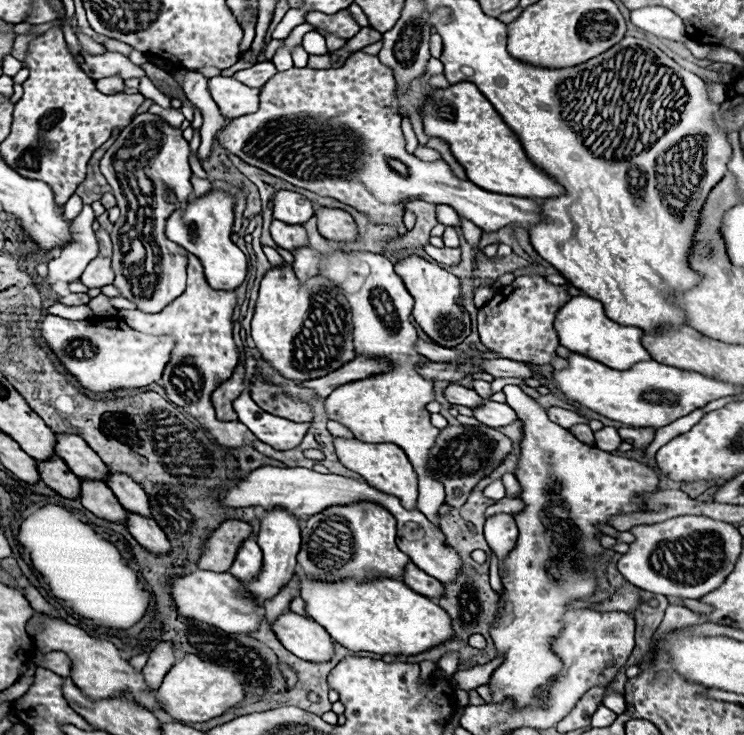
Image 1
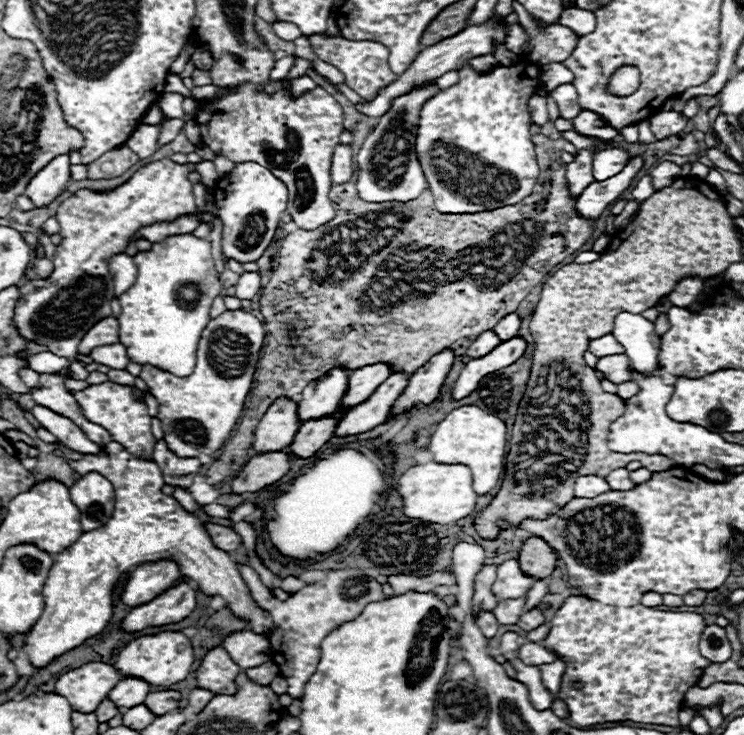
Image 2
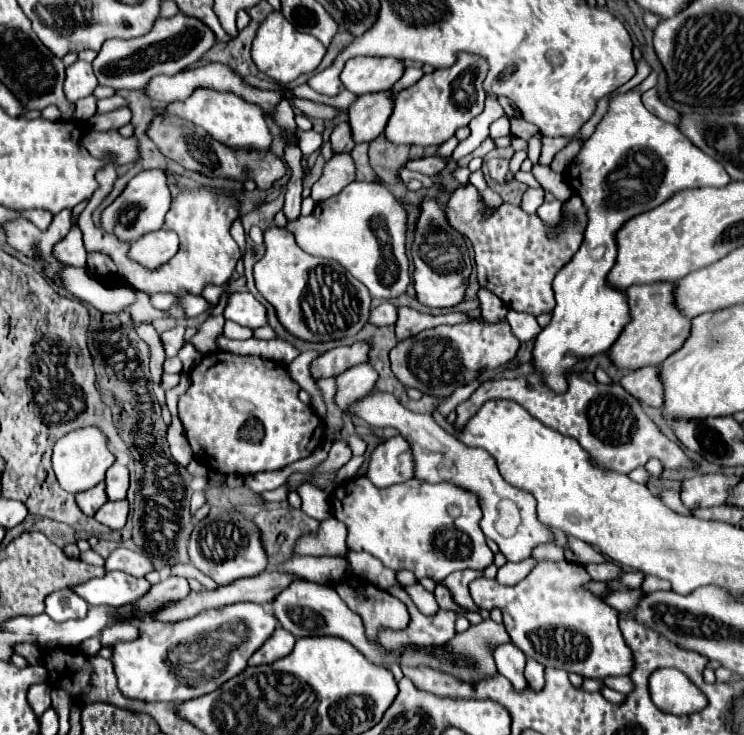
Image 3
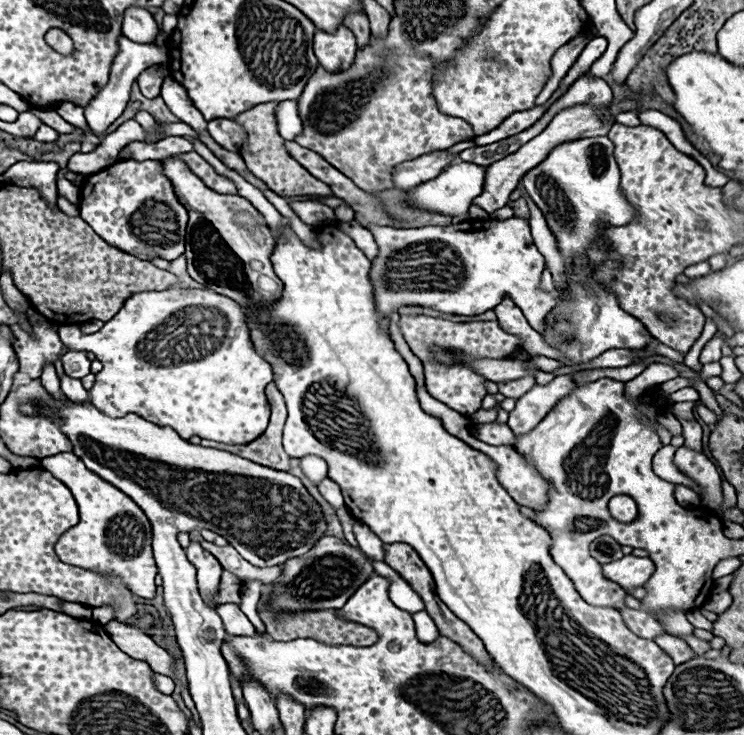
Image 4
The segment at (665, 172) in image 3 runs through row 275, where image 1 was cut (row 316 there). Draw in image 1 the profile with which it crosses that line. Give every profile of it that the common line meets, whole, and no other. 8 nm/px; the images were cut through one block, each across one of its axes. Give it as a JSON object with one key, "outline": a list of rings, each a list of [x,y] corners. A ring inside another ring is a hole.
{"outline":[[[574,296],[570,298],[556,314],[554,328],[558,330],[560,344],[568,350],[576,350],[580,354],[586,354],[590,358],[596,358],[598,362],[604,362],[606,366],[614,370],[628,370],[636,362],[646,362],[652,356],[642,346],[644,332],[636,326],[620,326],[614,320],[610,320],[604,312],[604,306],[590,298],[590,296]]]}

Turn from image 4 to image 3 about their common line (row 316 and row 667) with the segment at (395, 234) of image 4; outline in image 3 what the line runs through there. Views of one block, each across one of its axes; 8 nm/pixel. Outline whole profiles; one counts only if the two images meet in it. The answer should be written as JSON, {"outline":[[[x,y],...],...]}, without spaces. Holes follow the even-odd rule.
{"outline":[[[528,660],[528,662],[526,662],[526,672],[524,672],[524,676],[526,676],[528,686],[532,686],[532,688],[540,690],[540,688],[544,686],[544,666],[538,664],[536,660]]]}

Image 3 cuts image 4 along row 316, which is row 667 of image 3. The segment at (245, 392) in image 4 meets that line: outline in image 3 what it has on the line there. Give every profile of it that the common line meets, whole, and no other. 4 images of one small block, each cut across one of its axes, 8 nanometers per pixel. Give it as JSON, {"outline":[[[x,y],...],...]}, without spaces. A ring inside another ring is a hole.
{"outline":[[[240,602],[230,604],[216,610],[200,612],[194,618],[182,620],[182,622],[154,622],[144,620],[138,624],[140,636],[130,642],[120,642],[112,646],[112,664],[118,678],[118,688],[126,698],[139,699],[146,702],[176,702],[176,699],[192,700],[204,694],[210,694],[212,690],[220,688],[226,680],[240,674],[252,652],[260,648],[270,634],[276,630],[278,620],[272,616],[272,612],[262,604],[252,602]]]}

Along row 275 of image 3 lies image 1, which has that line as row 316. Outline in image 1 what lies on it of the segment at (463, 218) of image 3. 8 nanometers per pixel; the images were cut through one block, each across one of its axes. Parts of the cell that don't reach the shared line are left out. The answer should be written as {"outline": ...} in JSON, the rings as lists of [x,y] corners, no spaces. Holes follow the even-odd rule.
{"outline":[[[528,274],[528,276],[516,276],[514,278],[514,282],[510,284],[510,286],[502,286],[502,288],[498,288],[496,290],[496,294],[494,294],[494,298],[486,304],[486,306],[482,306],[480,308],[480,312],[478,312],[478,334],[480,334],[480,340],[482,340],[482,344],[488,348],[488,350],[492,350],[492,354],[484,354],[486,358],[508,358],[508,360],[522,360],[522,362],[532,362],[532,364],[550,364],[550,360],[552,360],[552,356],[556,354],[556,348],[558,348],[558,332],[554,330],[554,320],[556,320],[556,312],[570,300],[570,296],[568,296],[568,292],[566,292],[566,288],[568,286],[554,286],[554,284],[550,284],[550,282],[546,282],[546,278],[542,278],[542,276],[534,276],[534,274]]]}

